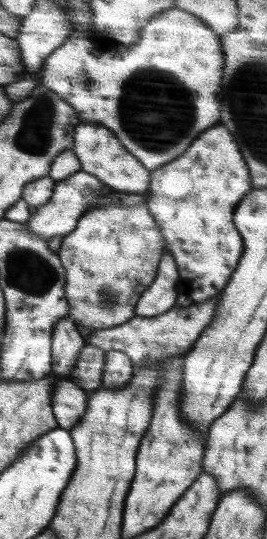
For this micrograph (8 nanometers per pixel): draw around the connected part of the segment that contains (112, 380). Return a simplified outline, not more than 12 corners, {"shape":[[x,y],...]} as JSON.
{"shape":[[122,351],[105,355],[102,387],[128,386],[135,366]]}

